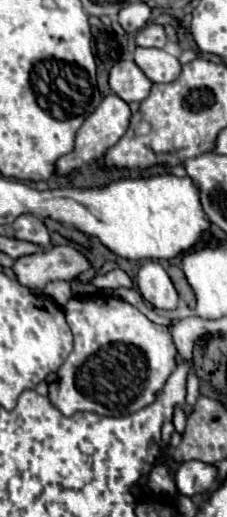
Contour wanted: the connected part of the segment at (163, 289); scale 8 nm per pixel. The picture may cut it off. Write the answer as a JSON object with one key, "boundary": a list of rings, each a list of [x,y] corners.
{"boundary":[[[144,262],[136,274],[136,284],[144,300],[158,310],[174,310],[178,304],[176,288],[158,262]]]}

